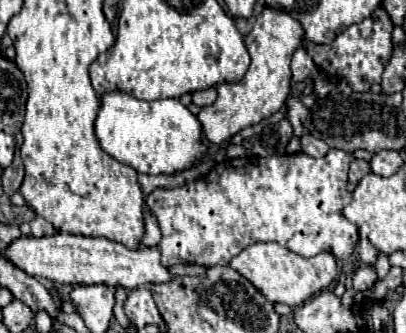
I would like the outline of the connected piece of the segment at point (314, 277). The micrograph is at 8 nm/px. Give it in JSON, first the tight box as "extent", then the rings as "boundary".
{"extent":[229,242,337,308],"boundary":[[[259,242],[247,246],[229,262],[229,266],[237,270],[243,278],[247,278],[269,302],[283,302],[291,308],[301,306],[307,298],[327,288],[337,276],[337,264],[331,252],[321,252],[313,258],[303,258],[275,242]]]}

